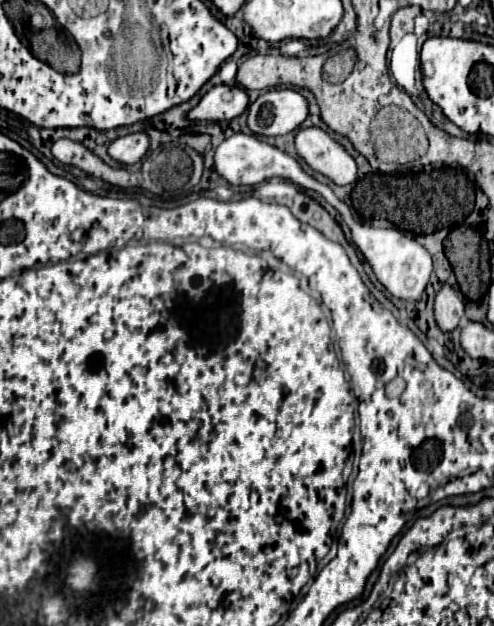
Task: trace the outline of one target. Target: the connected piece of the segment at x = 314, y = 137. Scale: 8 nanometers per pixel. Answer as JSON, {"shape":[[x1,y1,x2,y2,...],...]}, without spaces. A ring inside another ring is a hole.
{"shape":[[318,127,300,129,296,133,296,151,314,171,326,175,336,185,356,181,356,161,326,131]]}

